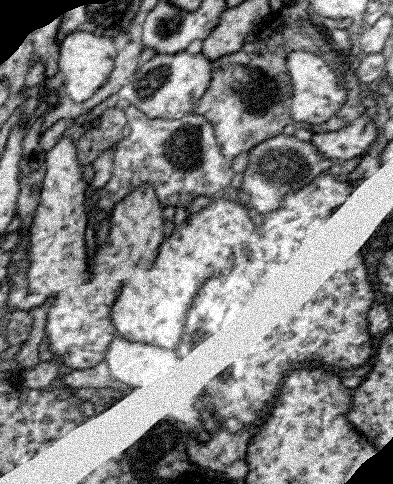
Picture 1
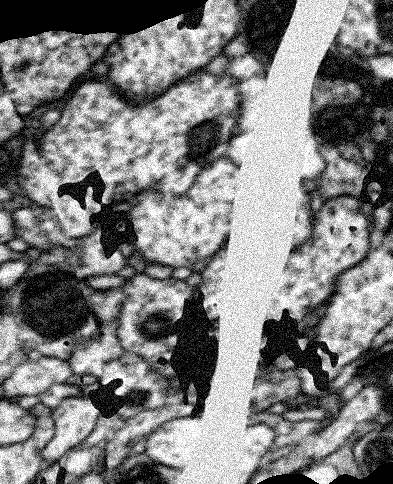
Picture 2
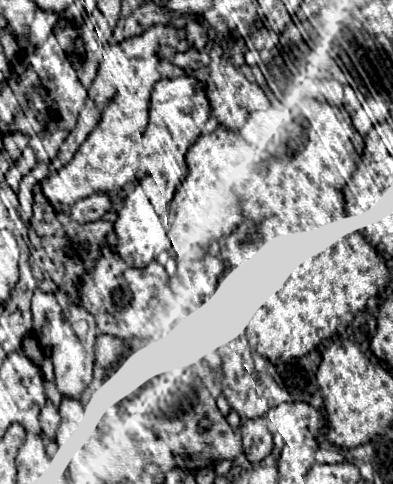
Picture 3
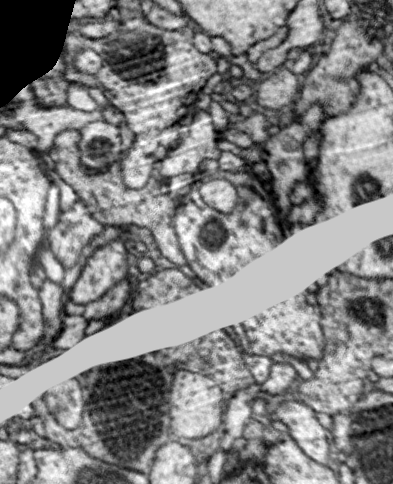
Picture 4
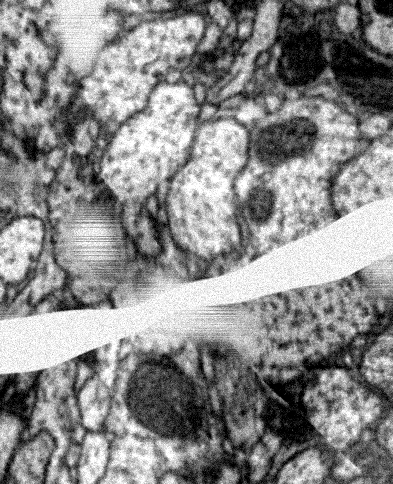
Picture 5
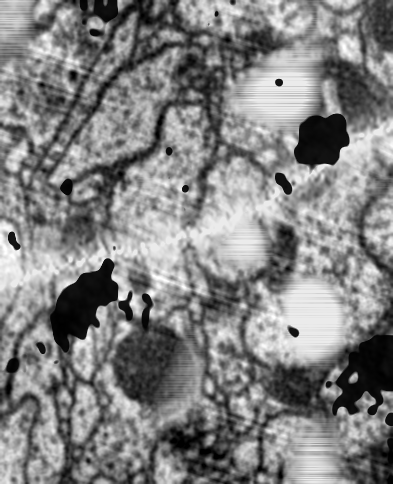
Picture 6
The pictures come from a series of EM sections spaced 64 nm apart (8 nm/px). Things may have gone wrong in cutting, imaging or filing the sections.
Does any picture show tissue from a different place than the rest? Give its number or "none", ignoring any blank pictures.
4

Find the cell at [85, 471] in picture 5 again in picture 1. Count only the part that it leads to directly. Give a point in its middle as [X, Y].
[239, 22]

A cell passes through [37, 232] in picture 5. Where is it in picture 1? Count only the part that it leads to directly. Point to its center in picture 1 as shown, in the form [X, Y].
[87, 62]

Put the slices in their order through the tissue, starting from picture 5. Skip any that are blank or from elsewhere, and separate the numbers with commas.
5, 6, 3, 2, 1

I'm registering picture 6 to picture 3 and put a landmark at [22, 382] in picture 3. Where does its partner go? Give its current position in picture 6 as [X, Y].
[38, 359]

